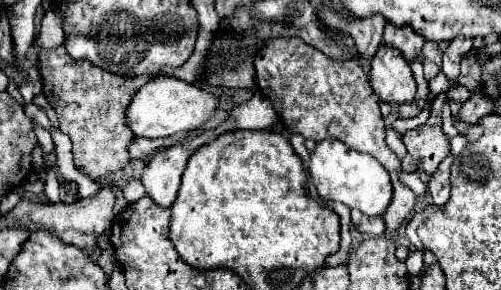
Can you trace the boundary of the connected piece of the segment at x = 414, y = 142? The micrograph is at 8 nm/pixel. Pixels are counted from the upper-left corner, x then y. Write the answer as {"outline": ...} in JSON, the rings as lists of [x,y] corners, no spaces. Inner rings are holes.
{"outline":[[[435,100],[431,104],[429,120],[403,134],[403,144],[407,152],[419,162],[419,170],[433,174],[443,158],[449,156],[449,140],[443,134],[441,115],[435,116]]]}

